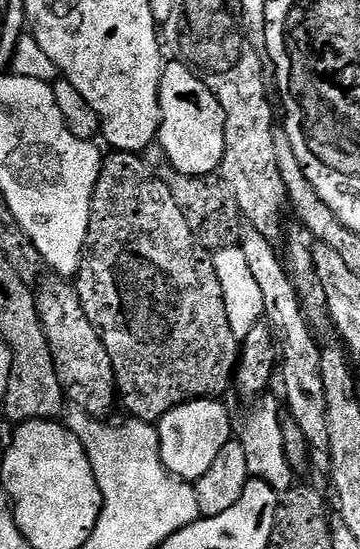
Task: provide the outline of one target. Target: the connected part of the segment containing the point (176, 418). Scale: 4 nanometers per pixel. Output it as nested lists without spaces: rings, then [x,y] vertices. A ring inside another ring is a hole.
[[[212,397],[185,401],[167,411],[160,421],[156,422],[161,458],[168,473],[174,473],[176,477],[190,483],[196,483],[200,477],[207,475],[219,451],[223,451],[223,447],[227,447],[227,443],[235,437],[229,409],[223,402],[224,400]]]

